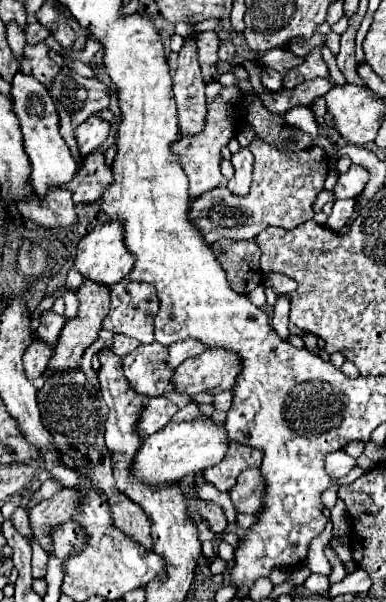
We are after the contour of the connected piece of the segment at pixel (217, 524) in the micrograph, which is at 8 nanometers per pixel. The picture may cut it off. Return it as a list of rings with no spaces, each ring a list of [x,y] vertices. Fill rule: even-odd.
[[[195,498],[195,502],[197,502],[197,512],[199,512],[199,516],[209,524],[209,528],[211,528],[211,530],[221,530],[221,532],[225,532],[225,528],[227,528],[227,518],[225,518],[223,508],[221,508],[217,502],[213,502],[213,500]]]

